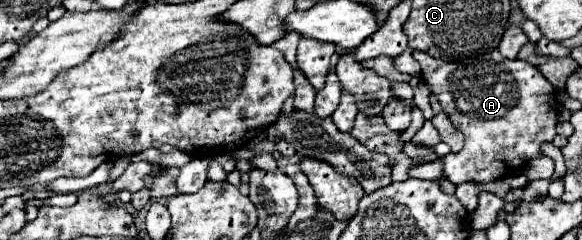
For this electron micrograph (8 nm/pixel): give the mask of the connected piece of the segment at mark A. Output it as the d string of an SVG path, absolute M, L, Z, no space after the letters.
M492 51L478 63L446 63L440 59L434 63L430 59L424 61L424 69L432 69L424 71L428 77L424 81L454 127L466 137L460 153L444 156L444 173L454 185L466 181L490 183L520 165L524 169L528 161L542 157L542 145L554 139L558 125L556 89L534 65L520 59L510 61Z

